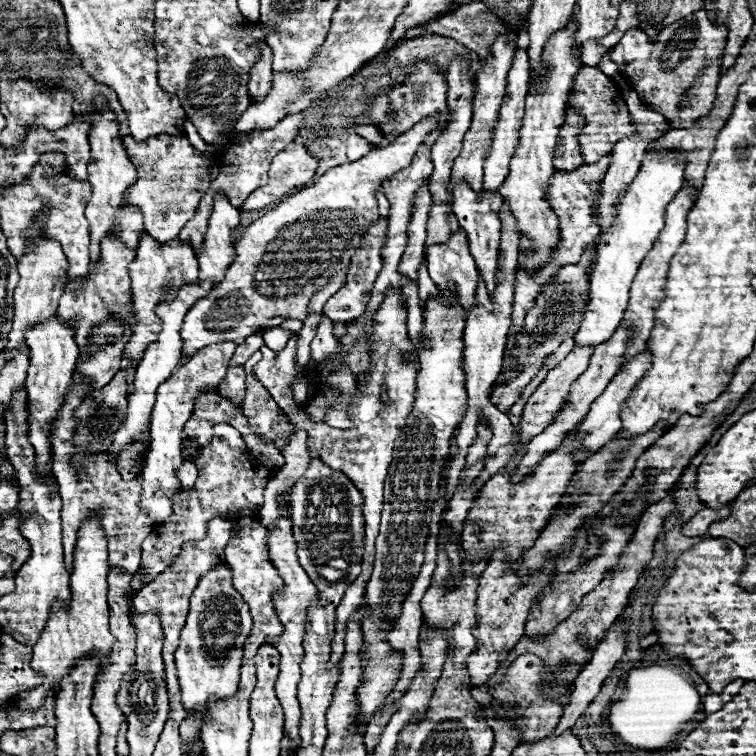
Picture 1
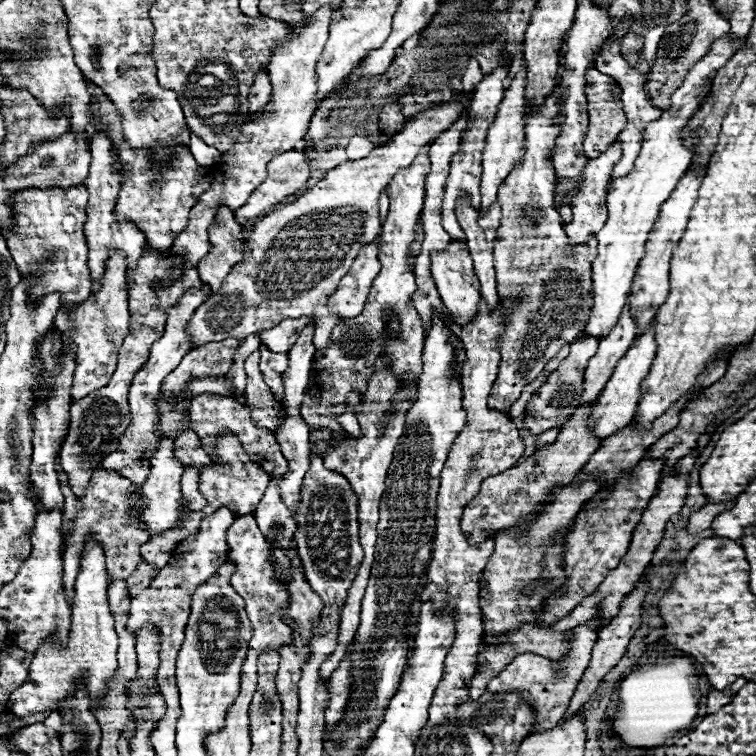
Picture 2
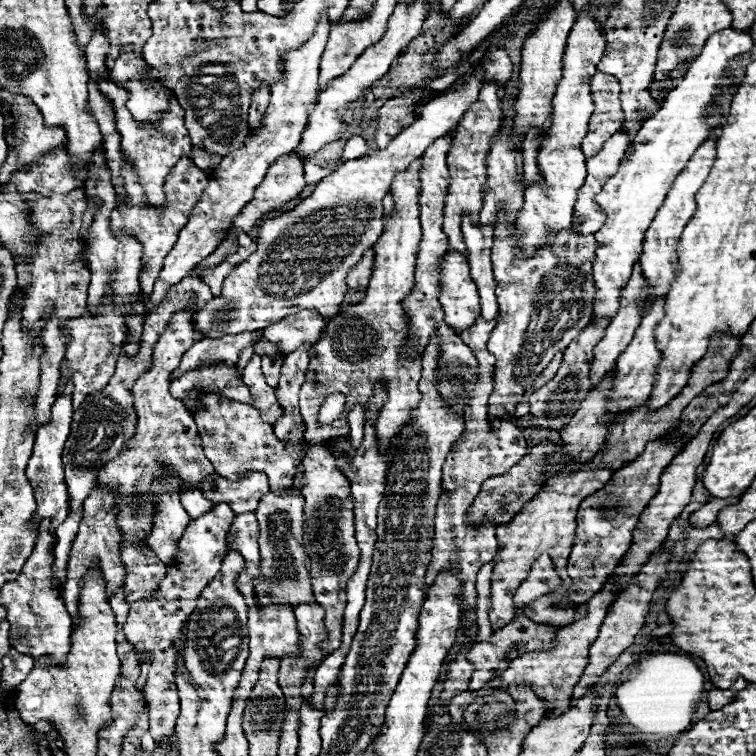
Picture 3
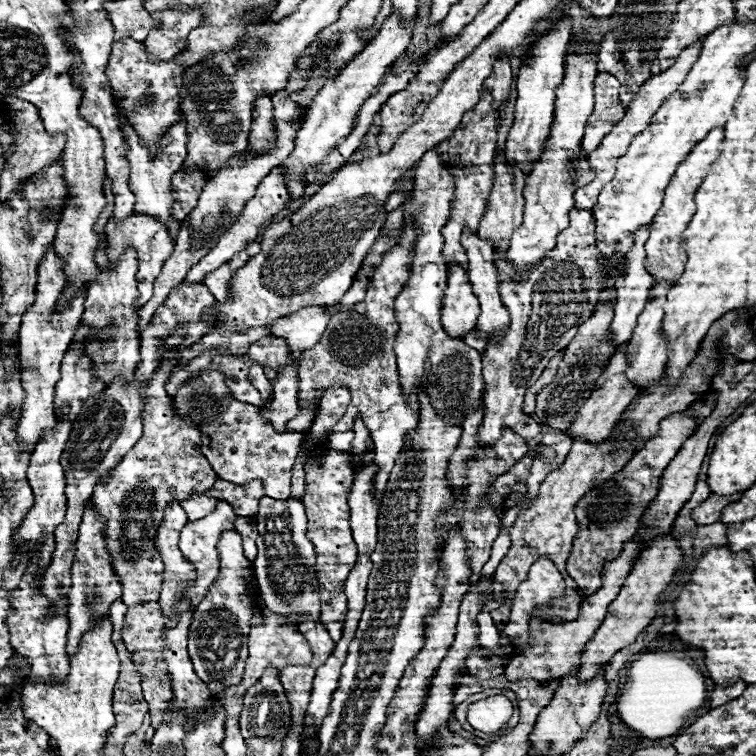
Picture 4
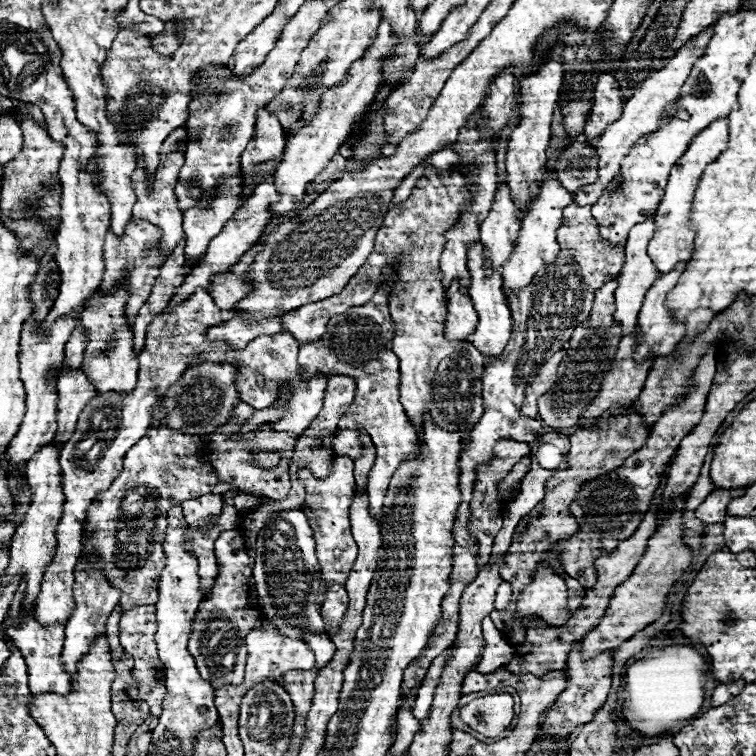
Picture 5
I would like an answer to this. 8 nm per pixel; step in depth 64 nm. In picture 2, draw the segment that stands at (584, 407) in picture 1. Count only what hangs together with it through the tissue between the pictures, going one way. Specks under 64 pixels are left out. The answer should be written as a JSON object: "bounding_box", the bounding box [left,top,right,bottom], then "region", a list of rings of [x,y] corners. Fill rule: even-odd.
{"bounding_box":[534,304,636,448],"region":[[[628,304],[622,310],[620,320],[616,322],[616,326],[612,328],[610,336],[602,338],[598,344],[598,352],[590,358],[588,368],[584,372],[584,392],[580,394],[578,406],[590,404],[592,400],[596,400],[606,382],[610,380],[620,356],[624,356],[624,352],[634,344],[636,338],[636,322],[628,312]],[[556,426],[556,428],[548,430],[548,432],[542,432],[542,434],[538,436],[538,440],[536,440],[534,448],[544,448],[544,446],[554,443],[557,439],[558,432],[560,432],[560,426]]]}

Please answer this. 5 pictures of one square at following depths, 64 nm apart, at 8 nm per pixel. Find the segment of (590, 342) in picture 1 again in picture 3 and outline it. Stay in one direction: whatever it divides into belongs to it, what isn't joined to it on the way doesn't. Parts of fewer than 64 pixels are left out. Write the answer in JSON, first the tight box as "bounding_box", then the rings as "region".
{"bounding_box":[594,28,750,322],"region":[[[726,28],[710,36],[702,54],[690,64],[684,80],[672,92],[668,92],[658,114],[642,124],[634,140],[634,152],[630,160],[620,162],[618,174],[614,174],[600,192],[600,196],[596,196],[596,202],[602,206],[608,218],[604,226],[594,234],[598,242],[594,260],[594,284],[598,288],[594,304],[594,322],[602,318],[612,320],[612,316],[616,316],[620,308],[620,288],[624,288],[624,284],[628,284],[632,276],[632,266],[642,254],[644,234],[650,228],[660,204],[664,202],[672,180],[676,180],[676,176],[684,170],[684,164],[688,164],[696,148],[706,140],[708,128],[714,128],[724,122],[718,112],[704,118],[702,110],[714,104],[718,96],[716,82],[726,76],[726,64],[734,56],[744,54],[750,48],[750,32],[736,32],[732,28]]]}

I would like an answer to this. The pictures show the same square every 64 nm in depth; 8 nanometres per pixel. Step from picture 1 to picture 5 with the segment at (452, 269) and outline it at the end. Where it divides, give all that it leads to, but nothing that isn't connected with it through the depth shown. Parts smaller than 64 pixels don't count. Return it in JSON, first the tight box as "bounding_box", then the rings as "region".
{"bounding_box":[444,284,478,340],"region":[[[460,284],[448,288],[448,312],[444,318],[444,334],[448,340],[466,340],[478,324],[478,312],[468,294],[460,292]]]}

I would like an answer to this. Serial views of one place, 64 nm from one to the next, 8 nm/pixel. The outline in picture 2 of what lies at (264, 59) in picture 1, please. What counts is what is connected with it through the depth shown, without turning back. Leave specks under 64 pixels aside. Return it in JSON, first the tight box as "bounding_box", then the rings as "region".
{"bounding_box":[248,70,272,112],"region":[[[260,70],[256,74],[256,80],[254,80],[254,84],[250,88],[250,96],[248,96],[248,100],[250,100],[250,112],[256,112],[260,106],[268,104],[270,96],[272,96],[272,84],[270,84],[268,70]]]}

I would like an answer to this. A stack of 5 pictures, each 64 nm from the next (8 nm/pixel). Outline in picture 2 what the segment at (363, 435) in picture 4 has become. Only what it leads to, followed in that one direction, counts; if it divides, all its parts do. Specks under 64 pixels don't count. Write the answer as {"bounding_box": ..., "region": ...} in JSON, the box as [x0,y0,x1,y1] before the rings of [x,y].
{"bounding_box":[334,412,360,436],"region":[[[342,412],[342,414],[334,416],[334,418],[336,418],[336,422],[340,424],[342,430],[346,430],[346,432],[352,434],[352,436],[360,436],[360,426],[358,426],[356,414],[352,414],[352,412]]]}

